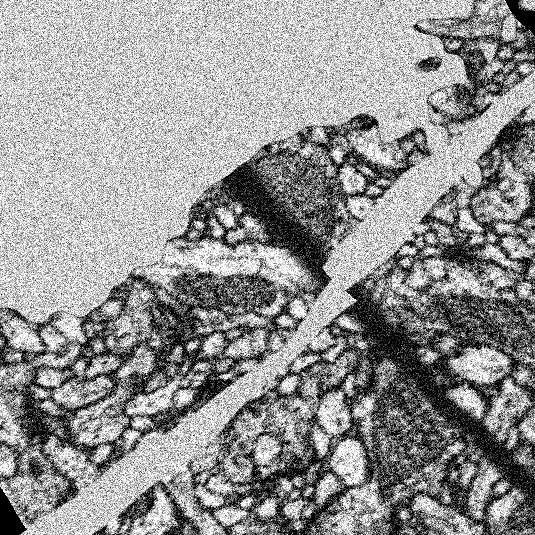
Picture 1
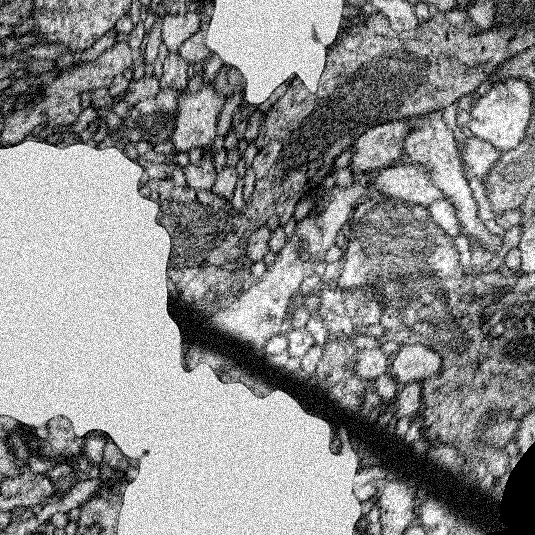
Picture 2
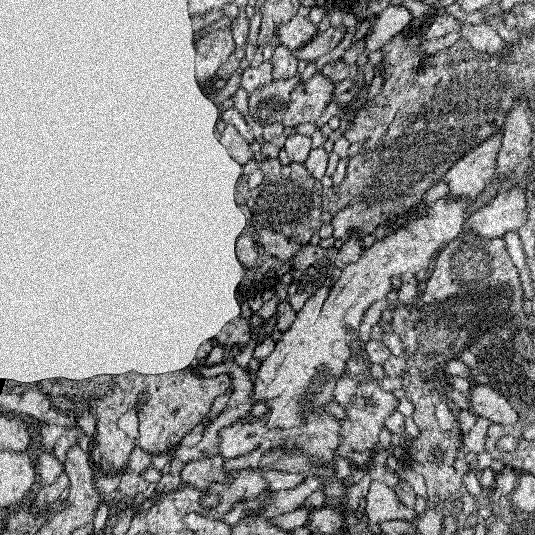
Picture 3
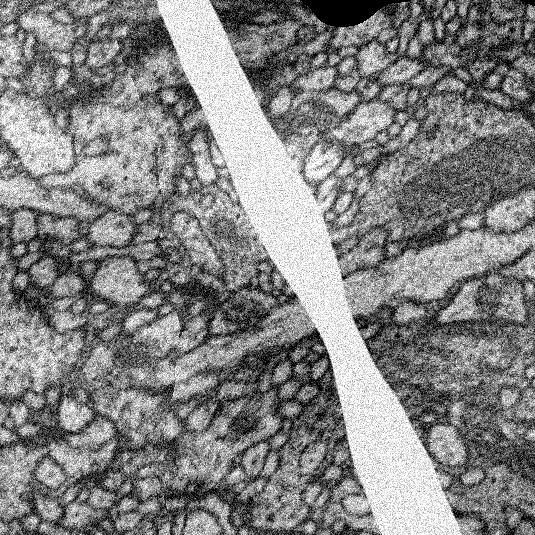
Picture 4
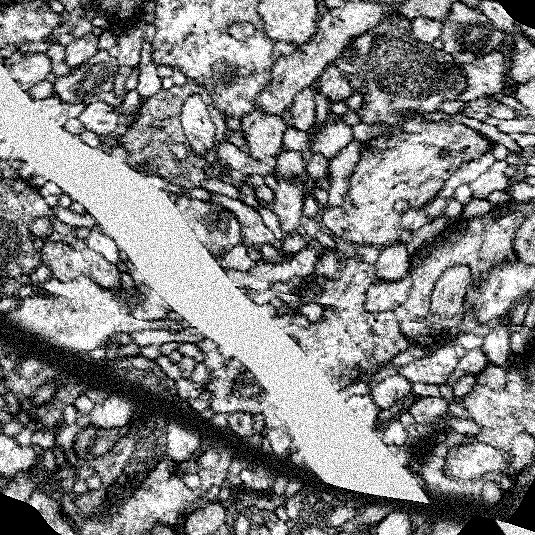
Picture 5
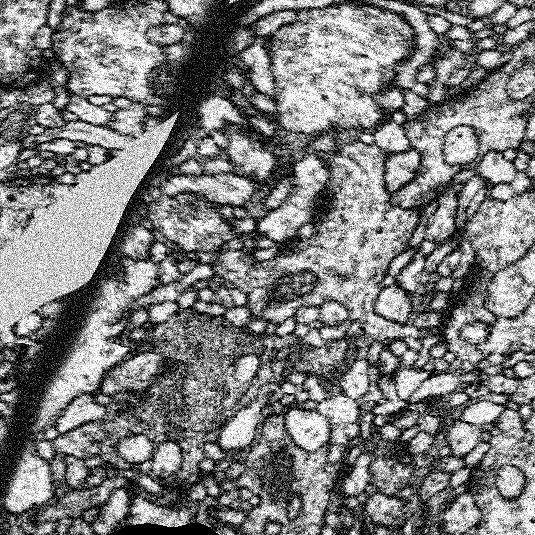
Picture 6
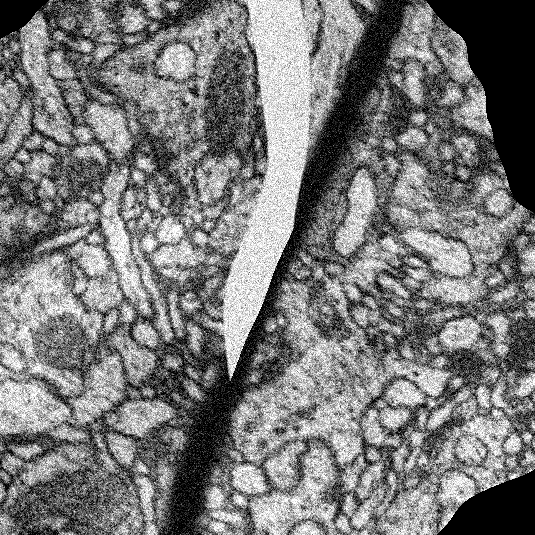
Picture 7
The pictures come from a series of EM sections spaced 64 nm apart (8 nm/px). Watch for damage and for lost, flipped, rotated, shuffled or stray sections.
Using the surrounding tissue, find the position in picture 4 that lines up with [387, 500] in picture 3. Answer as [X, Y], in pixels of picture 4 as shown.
[205, 528]

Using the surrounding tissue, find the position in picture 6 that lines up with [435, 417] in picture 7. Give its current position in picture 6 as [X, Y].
[425, 321]

